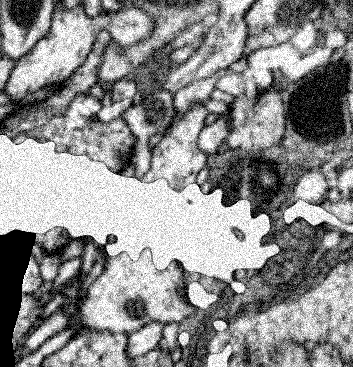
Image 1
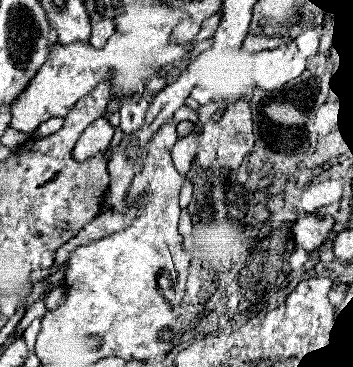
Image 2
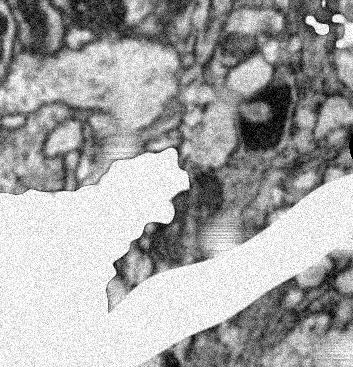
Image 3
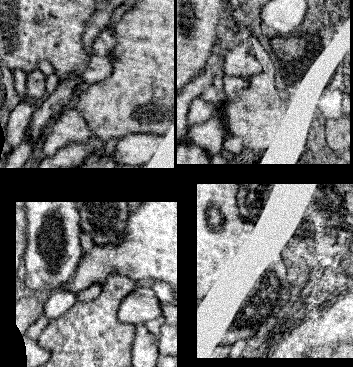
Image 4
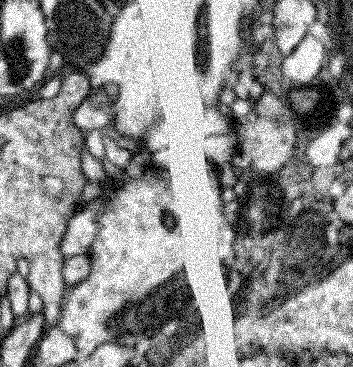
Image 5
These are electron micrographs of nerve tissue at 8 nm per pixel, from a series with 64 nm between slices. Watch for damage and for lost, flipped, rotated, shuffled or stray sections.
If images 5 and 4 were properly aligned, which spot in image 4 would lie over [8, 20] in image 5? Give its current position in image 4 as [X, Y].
[42, 212]

